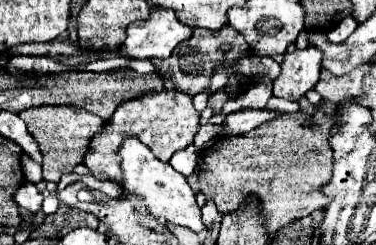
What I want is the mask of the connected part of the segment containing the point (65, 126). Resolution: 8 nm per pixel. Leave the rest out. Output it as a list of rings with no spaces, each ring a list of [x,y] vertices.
[[[42,105],[42,107],[32,107],[20,113],[22,121],[28,125],[28,133],[34,137],[34,141],[40,147],[42,153],[42,173],[44,181],[54,181],[58,183],[64,173],[72,173],[72,169],[82,163],[88,143],[96,131],[102,129],[104,121],[88,113],[84,109],[74,109],[74,107],[52,107],[52,105]]]

